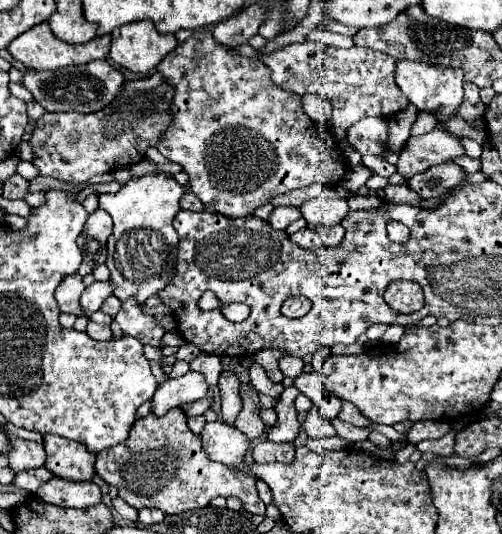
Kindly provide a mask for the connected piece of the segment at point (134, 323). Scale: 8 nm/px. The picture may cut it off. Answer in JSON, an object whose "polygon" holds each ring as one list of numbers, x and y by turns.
{"polygon":[[126,301,122,303,118,315,114,317,114,321,120,325,124,335,136,337,138,341,142,341,142,345,152,345,152,347,160,347,162,335,166,333,152,315,146,315,140,311,140,305,136,305,134,301]]}

